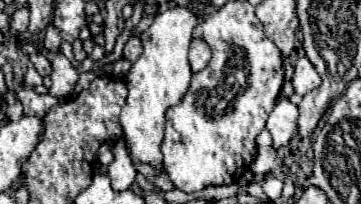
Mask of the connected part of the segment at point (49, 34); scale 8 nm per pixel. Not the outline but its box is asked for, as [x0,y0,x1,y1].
[43,26,61,52]

